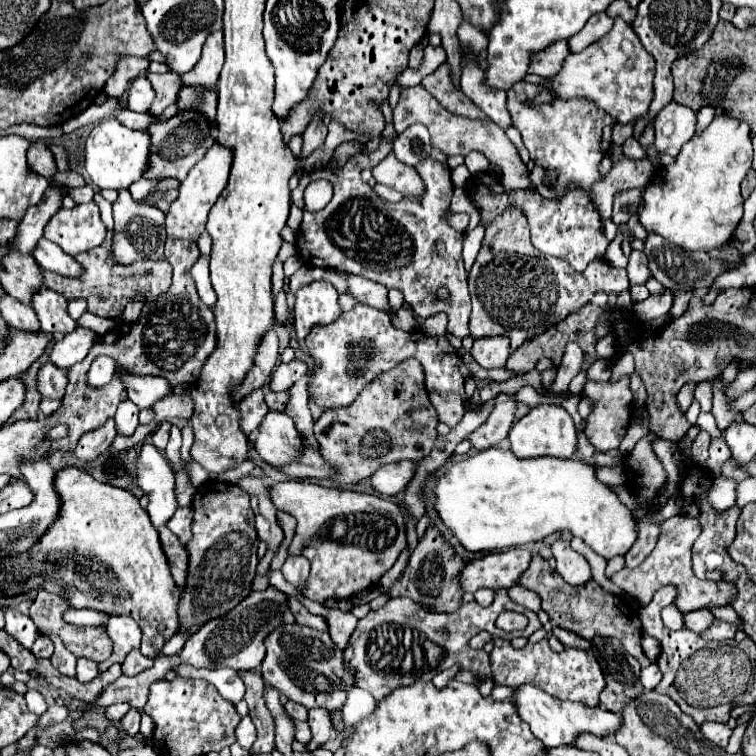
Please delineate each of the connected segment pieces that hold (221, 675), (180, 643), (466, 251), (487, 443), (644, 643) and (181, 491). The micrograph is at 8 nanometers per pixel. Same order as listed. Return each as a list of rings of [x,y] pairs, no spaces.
[[[179,665],[175,667],[179,671],[179,677],[195,677],[195,679],[205,679],[217,687],[217,691],[231,703],[239,703],[245,695],[245,685],[239,679],[239,675],[231,669],[195,669],[195,667],[185,667]]]
[[[185,633],[175,634],[163,647],[158,656],[169,656],[178,653],[186,643],[189,636]]]
[[[481,225],[475,227],[473,231],[465,233],[465,241],[463,241],[463,261],[467,273],[471,271],[471,265],[473,265],[473,261],[475,261],[475,257],[477,257],[479,249],[481,249],[483,233],[485,233],[485,229],[483,229]]]
[[[507,399],[507,401],[501,401],[501,403],[495,405],[493,413],[489,415],[489,419],[475,433],[469,435],[469,439],[471,439],[475,449],[495,447],[507,437],[511,425],[515,421],[517,403],[519,403],[517,399]]]
[[[643,635],[643,639],[641,639],[641,647],[643,647],[643,653],[647,655],[647,659],[649,659],[651,663],[655,663],[657,657],[659,657],[659,643],[655,641],[655,637]]]
[[[177,471],[175,477],[177,477],[177,487],[175,487],[177,501],[179,501],[181,507],[187,507],[187,505],[191,505],[191,501],[193,501],[195,487],[191,487],[191,481],[187,479],[187,471]]]

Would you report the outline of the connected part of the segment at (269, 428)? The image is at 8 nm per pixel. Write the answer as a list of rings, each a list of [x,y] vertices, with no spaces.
[[[269,411],[259,425],[259,437],[255,439],[259,455],[273,467],[285,467],[303,455],[303,441],[289,415],[281,411]]]

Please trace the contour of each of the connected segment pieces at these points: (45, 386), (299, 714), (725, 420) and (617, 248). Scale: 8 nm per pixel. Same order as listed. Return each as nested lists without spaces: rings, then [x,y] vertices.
[[[45,363],[39,371],[37,389],[47,399],[63,399],[67,389],[67,373],[53,363]]]
[[[287,699],[287,701],[283,703],[283,707],[285,707],[285,711],[287,711],[293,719],[297,719],[297,721],[307,721],[307,709],[305,709],[305,707],[299,707],[299,703],[291,703],[291,699]]]
[[[713,383],[713,409],[711,409],[711,413],[715,415],[717,427],[719,427],[721,431],[725,431],[729,423],[741,419],[741,415],[735,415],[735,413],[729,411],[729,399],[725,399],[723,389],[725,389],[725,385]]]
[[[618,225],[618,229],[615,238],[607,247],[605,256],[613,266],[625,268],[628,263],[628,258],[624,255],[621,244],[624,240],[633,238],[633,234],[628,229],[621,230],[621,225]]]

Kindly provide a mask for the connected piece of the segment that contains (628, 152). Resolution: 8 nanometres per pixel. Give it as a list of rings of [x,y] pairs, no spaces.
[[[629,137],[629,139],[623,143],[623,153],[625,153],[625,157],[629,157],[629,159],[643,159],[643,157],[645,157],[643,149],[639,147],[637,139],[633,139],[633,137]]]

